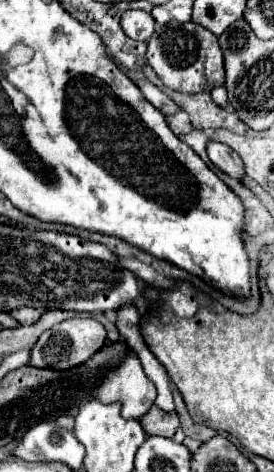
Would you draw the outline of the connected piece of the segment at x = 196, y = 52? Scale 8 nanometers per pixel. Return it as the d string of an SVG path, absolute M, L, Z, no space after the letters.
M192 21L156 25L154 35L148 39L146 59L166 87L182 93L212 91L216 85L224 83L224 61L218 47L218 37Z

